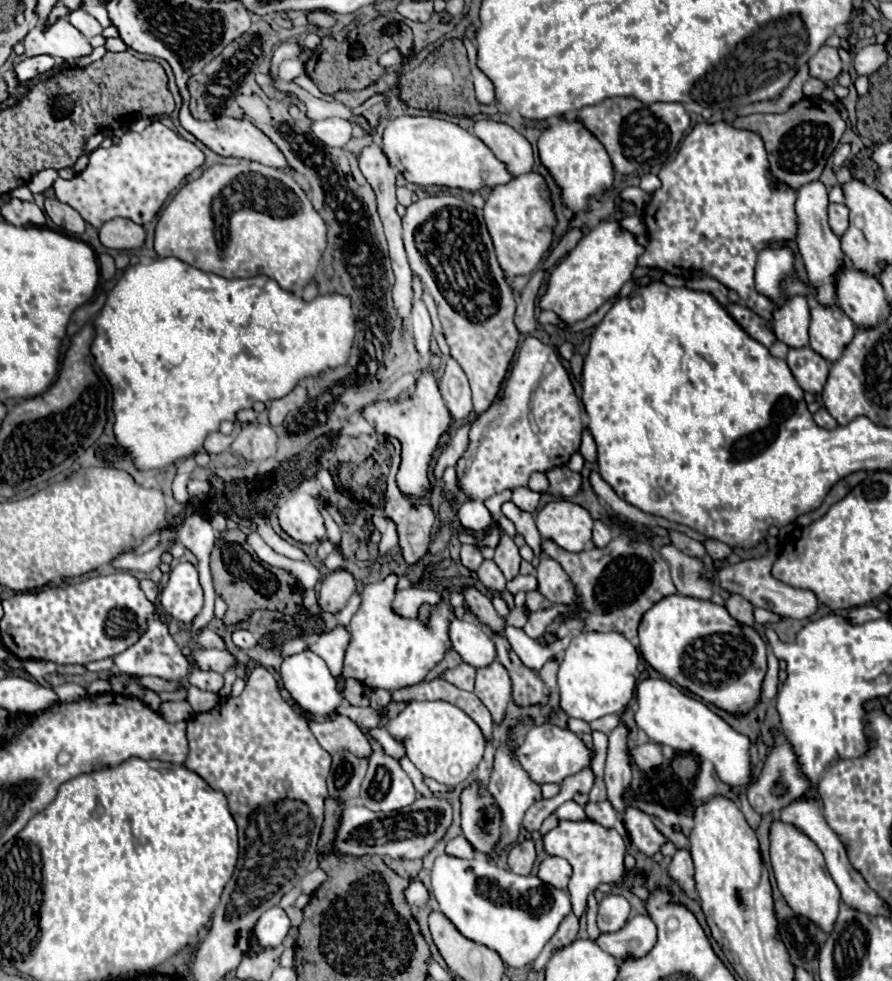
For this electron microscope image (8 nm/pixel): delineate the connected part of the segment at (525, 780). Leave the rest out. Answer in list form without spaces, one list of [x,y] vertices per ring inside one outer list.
[[[508,737],[506,743],[502,743],[496,749],[494,769],[492,769],[490,785],[488,785],[492,795],[496,795],[496,801],[500,803],[500,809],[502,809],[502,815],[504,815],[504,841],[500,841],[500,847],[496,849],[496,857],[500,855],[500,851],[506,843],[516,841],[516,835],[518,835],[518,829],[520,829],[520,823],[522,823],[526,809],[542,799],[542,785],[538,785],[536,781],[530,779],[528,771],[520,765],[520,761],[516,757],[516,749],[518,749],[518,743],[514,741],[514,737]]]

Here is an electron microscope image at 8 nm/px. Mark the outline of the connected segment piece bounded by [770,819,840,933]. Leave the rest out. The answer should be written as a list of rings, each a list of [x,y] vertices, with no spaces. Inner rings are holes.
[[[774,819],[770,825],[770,857],[772,867],[776,875],[778,889],[782,891],[788,905],[800,913],[818,923],[826,933],[834,927],[834,921],[838,917],[838,905],[840,905],[840,891],[832,877],[828,875],[824,855],[816,847],[808,835],[804,835],[798,827],[792,823],[784,823],[780,819]]]

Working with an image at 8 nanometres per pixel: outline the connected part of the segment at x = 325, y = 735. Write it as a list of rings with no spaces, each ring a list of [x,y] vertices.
[[[292,705],[294,711],[308,723],[310,731],[314,733],[314,737],[318,739],[318,743],[322,745],[322,749],[326,749],[328,753],[332,751],[340,751],[340,747],[348,747],[350,751],[356,751],[356,755],[360,757],[368,757],[372,753],[368,739],[364,737],[364,733],[360,731],[360,727],[346,715],[336,715],[334,719],[324,719],[324,721],[312,721],[306,709],[302,709],[300,705]]]

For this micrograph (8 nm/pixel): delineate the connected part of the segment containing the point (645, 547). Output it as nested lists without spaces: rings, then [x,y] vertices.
[[[630,535],[616,537],[606,549],[592,547],[590,551],[582,553],[564,551],[550,539],[542,539],[542,553],[552,559],[568,559],[568,573],[572,573],[572,581],[580,595],[580,605],[590,613],[584,619],[586,631],[620,631],[636,645],[642,615],[660,599],[676,593],[670,569],[662,555],[650,543]]]

